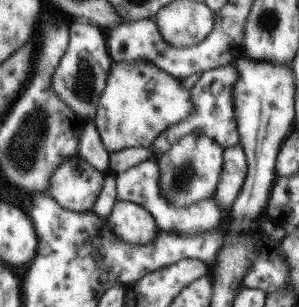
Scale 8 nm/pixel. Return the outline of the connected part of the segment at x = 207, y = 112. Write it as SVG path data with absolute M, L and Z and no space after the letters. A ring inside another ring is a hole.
M232 64L200 74L198 81L190 91L192 109L189 116L176 122L157 137L152 146L156 152L154 156L158 154L158 156L162 156L172 147L172 144L189 133L208 136L222 149L234 147L234 144L238 145L240 136L238 136L238 124L234 122L235 112L232 97L233 86L237 81L238 72Z

